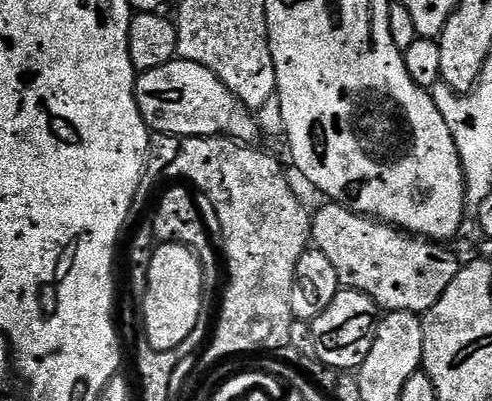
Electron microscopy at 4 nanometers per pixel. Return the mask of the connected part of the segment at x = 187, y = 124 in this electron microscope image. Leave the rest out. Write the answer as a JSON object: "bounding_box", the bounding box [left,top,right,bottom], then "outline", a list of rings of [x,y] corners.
{"bounding_box":[134,58,259,144],"outline":[[[175,58],[160,69],[148,69],[137,76],[134,99],[151,132],[163,131],[179,137],[217,135],[253,144],[259,138],[257,118],[243,107],[231,91],[208,69],[187,59]]]}

